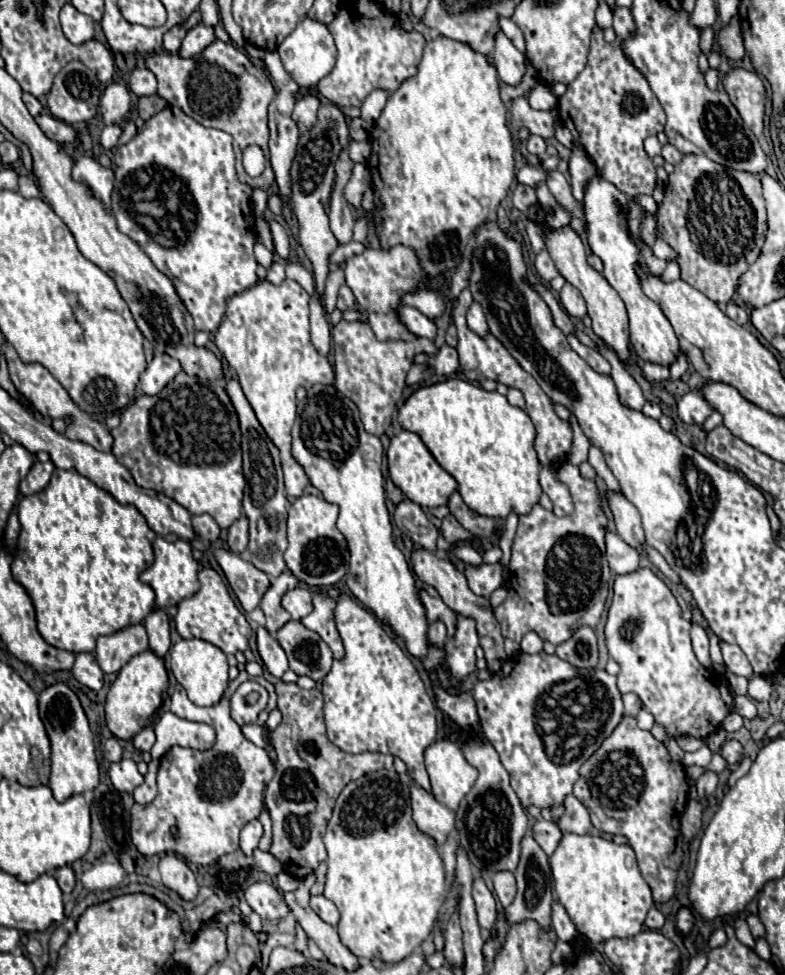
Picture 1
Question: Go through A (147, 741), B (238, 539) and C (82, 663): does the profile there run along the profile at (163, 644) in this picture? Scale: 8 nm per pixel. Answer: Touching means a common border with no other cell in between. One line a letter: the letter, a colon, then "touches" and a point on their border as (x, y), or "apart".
A: apart
B: apart
C: apart

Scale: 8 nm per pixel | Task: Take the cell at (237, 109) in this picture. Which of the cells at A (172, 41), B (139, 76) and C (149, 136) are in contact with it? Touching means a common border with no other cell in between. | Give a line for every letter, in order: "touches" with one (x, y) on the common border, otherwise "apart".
A: touches (170, 52)
B: touches (155, 76)
C: touches (221, 130)

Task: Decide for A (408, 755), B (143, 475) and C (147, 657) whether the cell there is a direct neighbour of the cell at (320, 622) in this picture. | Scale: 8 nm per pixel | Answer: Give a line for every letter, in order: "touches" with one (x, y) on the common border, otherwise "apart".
A: touches (336, 626)
B: apart
C: apart

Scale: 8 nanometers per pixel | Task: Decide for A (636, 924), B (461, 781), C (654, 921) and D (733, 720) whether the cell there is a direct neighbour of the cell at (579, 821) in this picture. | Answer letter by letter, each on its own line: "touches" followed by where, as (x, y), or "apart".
A: touches (577, 834)
B: apart
C: apart
D: apart

